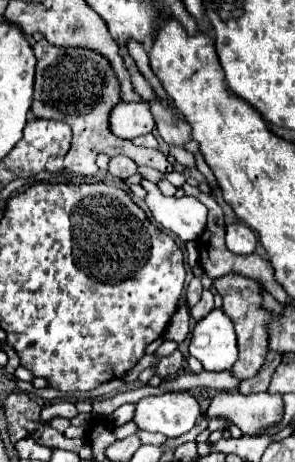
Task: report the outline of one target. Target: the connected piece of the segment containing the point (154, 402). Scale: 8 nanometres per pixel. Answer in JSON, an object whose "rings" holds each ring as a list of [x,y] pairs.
{"rings":[[[165,392],[141,398],[135,404],[133,422],[139,430],[161,432],[167,438],[179,438],[195,426],[199,416],[201,408],[195,396],[189,392]]]}

